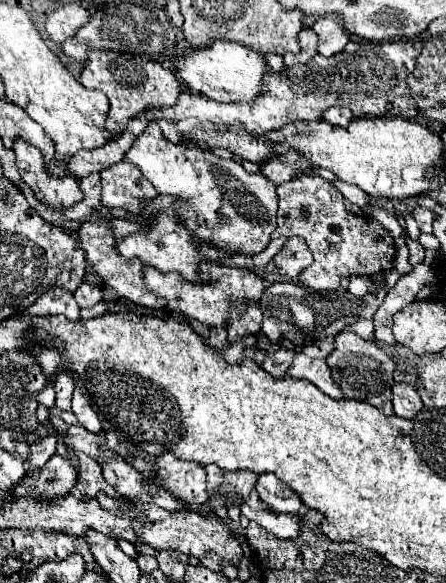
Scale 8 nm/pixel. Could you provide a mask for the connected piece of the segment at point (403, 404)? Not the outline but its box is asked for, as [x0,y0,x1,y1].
[391,383,423,419]

